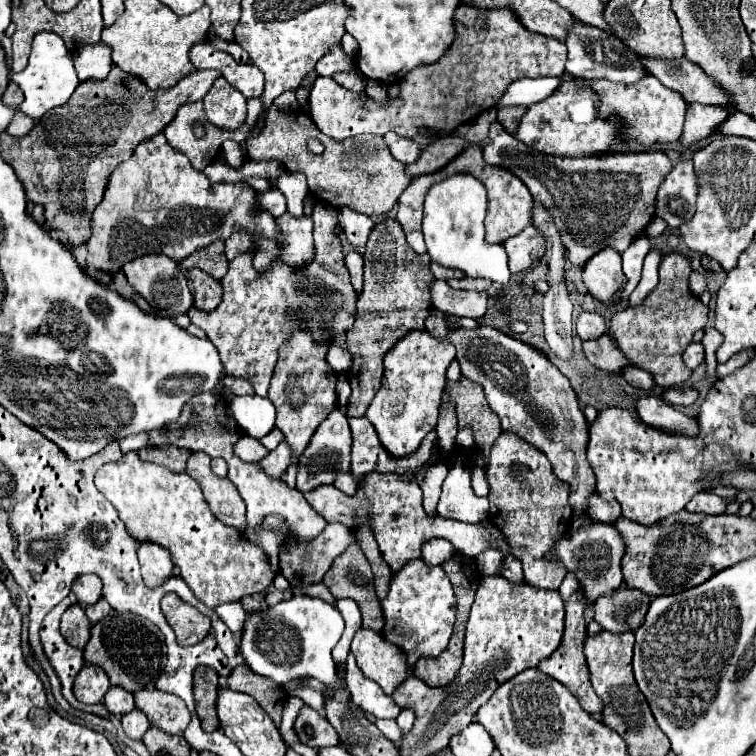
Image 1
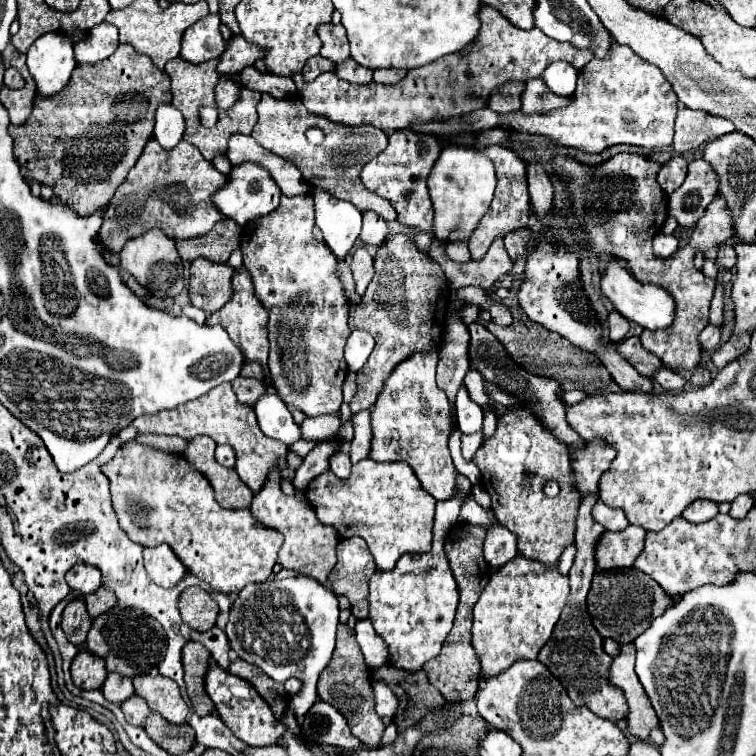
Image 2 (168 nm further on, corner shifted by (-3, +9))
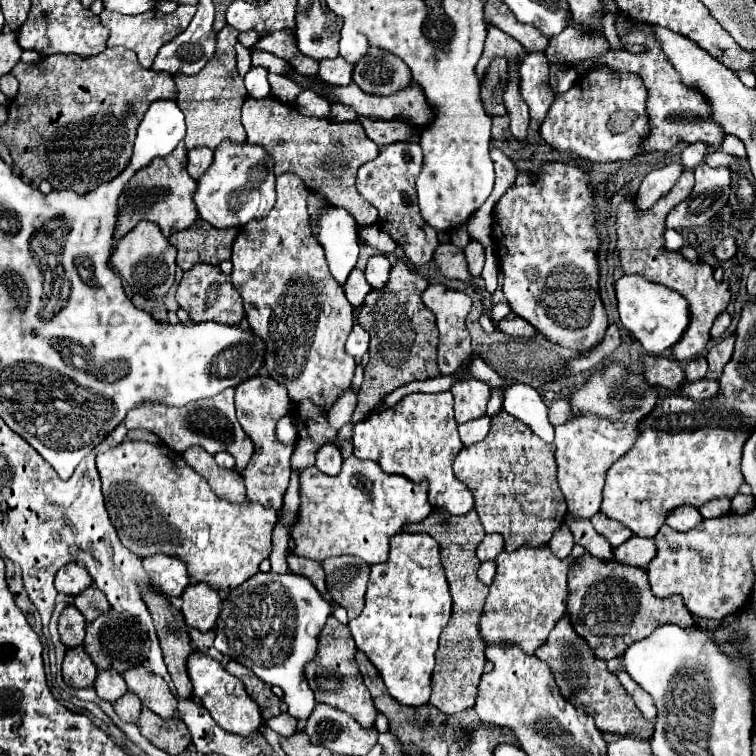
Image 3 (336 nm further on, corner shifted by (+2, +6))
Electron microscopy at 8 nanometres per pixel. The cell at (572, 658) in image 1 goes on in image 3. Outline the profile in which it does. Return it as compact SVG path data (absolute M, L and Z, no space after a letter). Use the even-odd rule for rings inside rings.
M565 615L561 617L561 621L551 631L549 639L535 651L535 655L551 665L563 697L569 699L577 709L591 715L601 733L615 733L623 737L641 737L641 739L653 737L655 721L647 721L641 715L633 697L625 691L619 679L607 671L605 661L595 659L593 653L589 653L585 641L581 641L577 633L573 633L573 627L569 625L569 617Z

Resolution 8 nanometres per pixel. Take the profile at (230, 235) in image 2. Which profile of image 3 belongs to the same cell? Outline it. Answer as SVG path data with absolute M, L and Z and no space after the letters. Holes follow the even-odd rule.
M197 219L189 229L173 233L169 241L177 247L177 265L183 271L189 271L197 263L219 265L231 259L231 245L237 233L237 227L213 229L211 225L205 225L205 221Z

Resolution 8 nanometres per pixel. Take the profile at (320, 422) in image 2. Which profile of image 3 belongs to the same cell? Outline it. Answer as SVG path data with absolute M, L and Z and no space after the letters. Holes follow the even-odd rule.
M347 387L339 399L333 403L333 407L329 409L329 415L327 415L327 421L329 425L333 425L335 429L341 429L345 423L351 421L351 415L357 407L357 393L359 389L353 389L353 387Z

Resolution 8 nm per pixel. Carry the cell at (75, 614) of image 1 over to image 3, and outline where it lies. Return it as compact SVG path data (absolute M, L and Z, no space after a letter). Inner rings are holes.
M69 605L59 617L59 635L67 647L79 647L83 643L85 619L73 605Z

